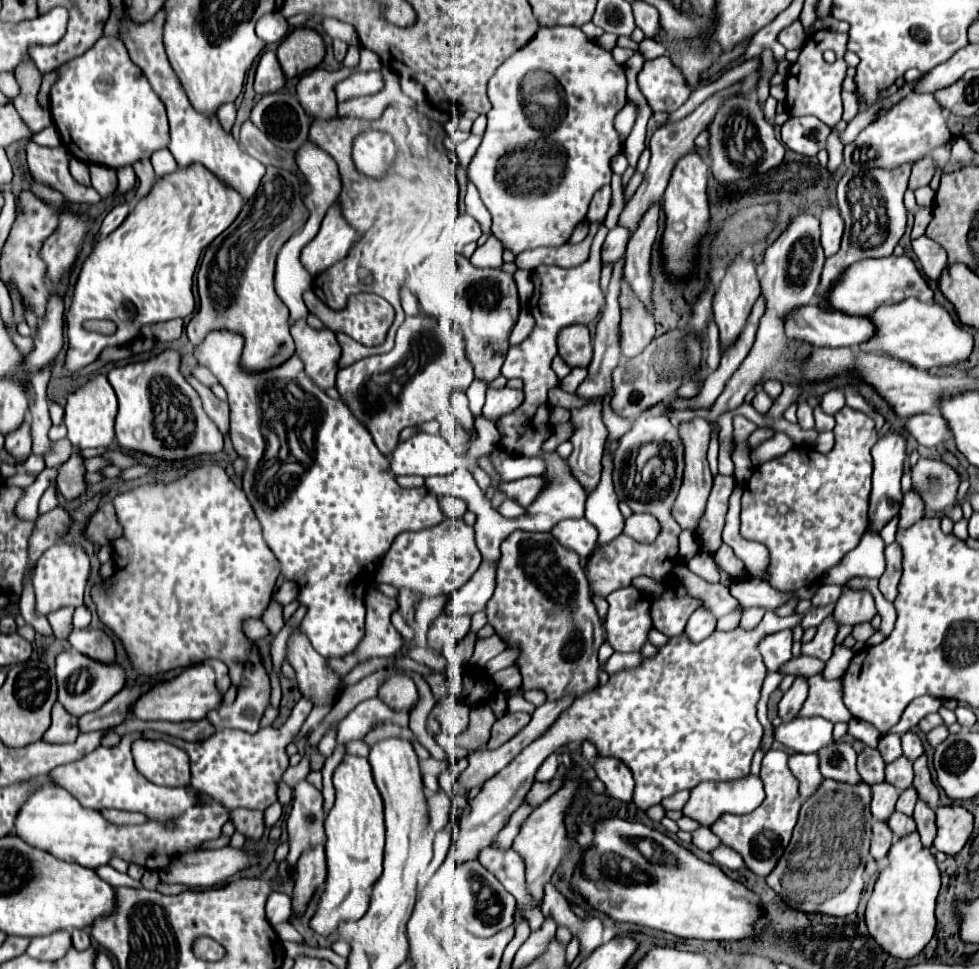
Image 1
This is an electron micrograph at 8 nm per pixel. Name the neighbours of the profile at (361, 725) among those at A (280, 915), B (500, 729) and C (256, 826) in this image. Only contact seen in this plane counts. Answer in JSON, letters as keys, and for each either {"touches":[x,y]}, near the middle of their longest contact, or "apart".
{"A":"apart","B":"apart","C":"apart"}

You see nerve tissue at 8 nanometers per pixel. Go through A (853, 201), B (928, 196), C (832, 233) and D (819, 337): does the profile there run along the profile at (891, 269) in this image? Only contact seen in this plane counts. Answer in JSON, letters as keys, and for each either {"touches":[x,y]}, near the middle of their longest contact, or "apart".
{"A":{"touches":[845,270]},"B":"apart","C":"apart","D":{"touches":[848,313]}}

